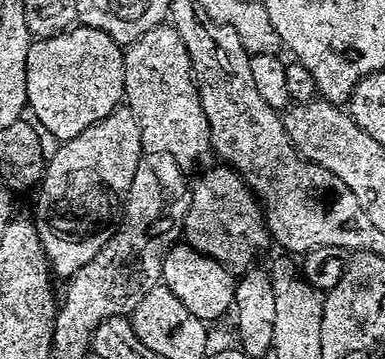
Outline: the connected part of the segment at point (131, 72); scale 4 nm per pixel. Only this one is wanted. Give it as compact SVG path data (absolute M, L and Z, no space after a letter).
M173 26L148 30L125 49L124 97L125 107L136 114L142 131L142 146L146 152L166 152L178 164L189 166L211 151L210 126L200 102L198 83L190 65L190 55L184 38Z

